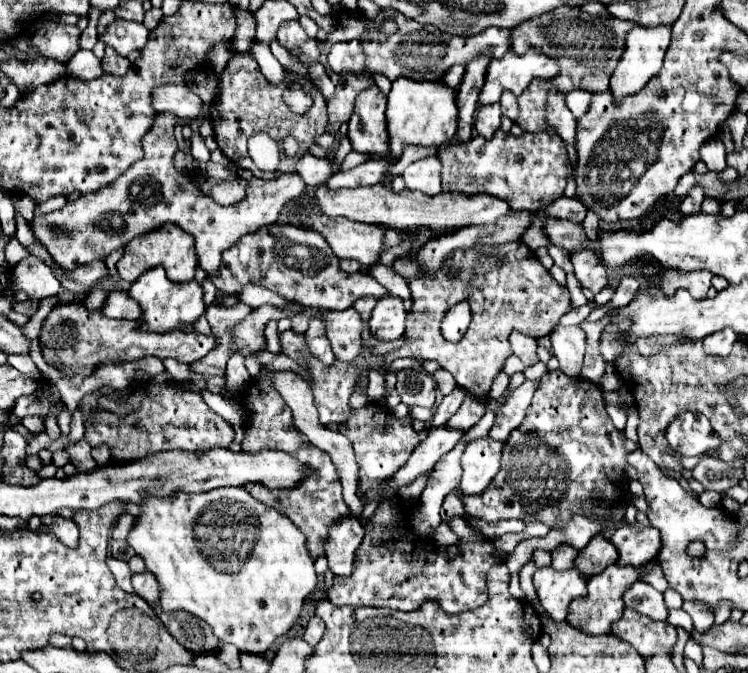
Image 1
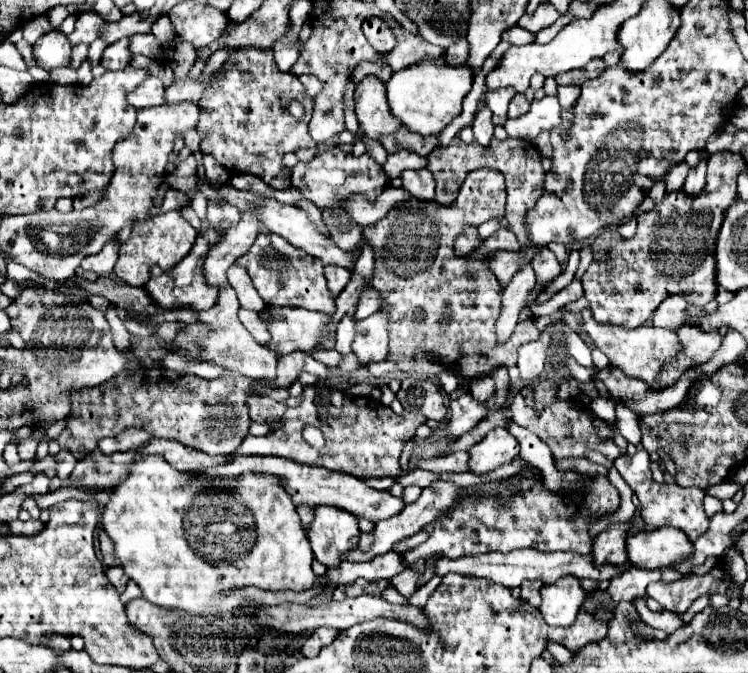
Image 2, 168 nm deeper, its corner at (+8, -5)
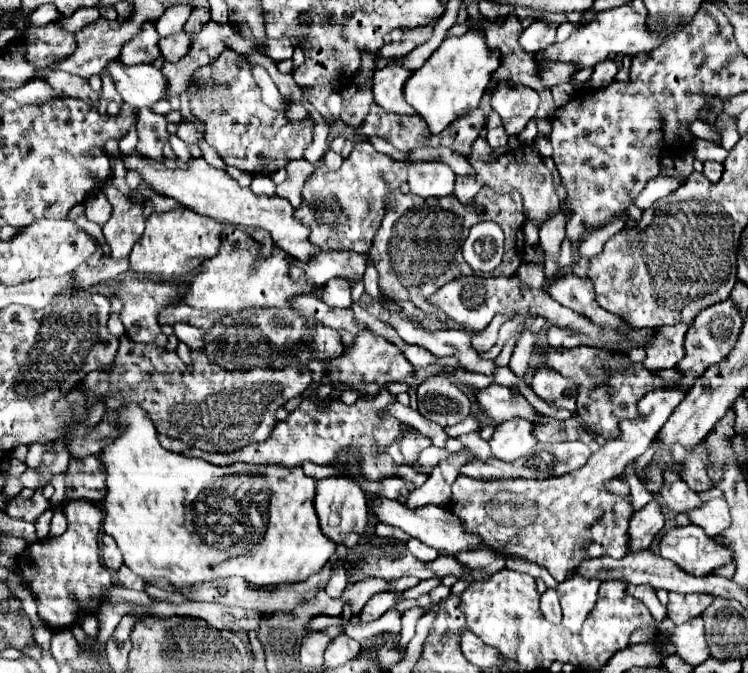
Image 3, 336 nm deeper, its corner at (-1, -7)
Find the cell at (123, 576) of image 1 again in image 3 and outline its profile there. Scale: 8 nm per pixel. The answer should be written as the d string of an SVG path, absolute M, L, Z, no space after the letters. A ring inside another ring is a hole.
M123 564L119 570L117 570L117 582L125 588L133 588L133 590L143 590L145 582L139 580L139 576L133 576L133 572Z

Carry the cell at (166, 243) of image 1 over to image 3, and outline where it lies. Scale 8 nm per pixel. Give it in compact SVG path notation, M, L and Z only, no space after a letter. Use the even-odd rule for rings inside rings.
M179 208L165 214L153 212L145 222L141 240L131 250L129 266L137 274L163 276L163 282L187 282L191 268L195 268L199 260L215 256L215 252L219 252L219 224L215 220L199 216L189 208Z

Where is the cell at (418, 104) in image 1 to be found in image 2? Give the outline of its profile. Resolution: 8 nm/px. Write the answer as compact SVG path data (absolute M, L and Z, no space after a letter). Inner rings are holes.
M446 56L436 60L422 60L414 66L398 70L386 82L388 104L392 114L402 120L402 124L422 136L440 134L456 116L462 112L462 100L472 88L472 70L466 64L450 64Z

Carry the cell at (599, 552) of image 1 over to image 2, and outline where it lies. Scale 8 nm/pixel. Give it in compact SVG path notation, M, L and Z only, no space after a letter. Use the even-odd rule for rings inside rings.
M630 522L610 524L602 534L594 538L592 558L596 564L624 564L626 558L626 534L630 532Z

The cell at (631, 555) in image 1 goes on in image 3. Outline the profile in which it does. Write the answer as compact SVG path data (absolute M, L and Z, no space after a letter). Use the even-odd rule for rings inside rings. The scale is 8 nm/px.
M697 524L669 530L659 542L659 554L693 576L705 576L731 562L727 546L719 546Z

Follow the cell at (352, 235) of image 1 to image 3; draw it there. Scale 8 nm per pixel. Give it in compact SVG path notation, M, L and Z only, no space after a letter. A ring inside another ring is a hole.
M133 152L127 158L121 158L123 164L131 170L137 170L141 178L157 192L163 196L171 196L177 202L181 202L185 208L191 208L197 214L209 216L217 222L231 222L247 228L263 228L271 234L275 246L285 250L287 254L295 256L301 262L309 262L315 254L319 254L319 246L315 246L309 240L309 226L303 224L301 220L295 218L293 208L287 200L279 196L265 196L265 194L253 194L249 188L241 188L233 178L224 170L217 170L209 166L203 158L193 158L185 170L175 168L169 170L165 164L155 162L151 158L143 158L137 152ZM209 198L217 198L217 202L209 202Z

